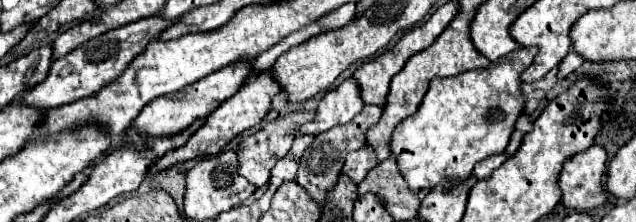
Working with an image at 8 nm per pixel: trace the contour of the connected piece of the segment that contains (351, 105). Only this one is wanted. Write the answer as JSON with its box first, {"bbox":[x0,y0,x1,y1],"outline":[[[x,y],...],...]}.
{"bbox":[298,78,364,136],"outline":[[[348,78],[338,88],[326,92],[326,96],[320,100],[320,104],[316,108],[314,120],[304,124],[298,134],[316,136],[334,126],[348,124],[362,108],[364,108],[364,102],[360,98],[358,86],[352,78]]]}

